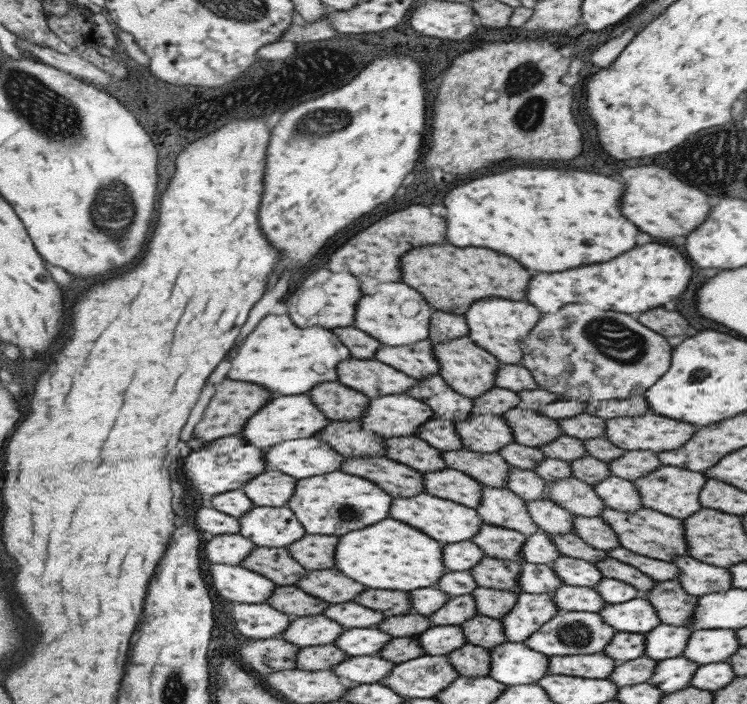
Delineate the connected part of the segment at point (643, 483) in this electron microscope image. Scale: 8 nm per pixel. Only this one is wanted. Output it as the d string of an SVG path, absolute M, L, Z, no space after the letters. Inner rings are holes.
M661 465L657 470L641 478L636 478L633 484L639 493L643 508L656 510L682 521L699 510L697 494L703 488L703 482L705 482L705 478L701 474L689 472L689 470L679 470L675 466Z

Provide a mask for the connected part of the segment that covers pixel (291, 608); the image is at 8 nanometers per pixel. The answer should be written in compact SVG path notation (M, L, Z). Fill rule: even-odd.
M277 586L265 603L283 614L293 614L293 616L321 614L329 606L327 602L317 600L317 598L301 592L295 586Z

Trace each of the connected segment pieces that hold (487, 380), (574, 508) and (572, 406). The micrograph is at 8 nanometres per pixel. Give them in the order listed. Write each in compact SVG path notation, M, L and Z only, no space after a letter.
M467 336L433 343L432 351L439 363L438 375L457 391L457 394L473 400L494 387L494 378L500 362L492 354L471 342Z
M573 476L547 481L546 498L574 516L600 516L606 507L591 485Z
M543 389L520 390L515 394L519 396L516 408L535 411L556 421L585 412L585 402L562 399Z

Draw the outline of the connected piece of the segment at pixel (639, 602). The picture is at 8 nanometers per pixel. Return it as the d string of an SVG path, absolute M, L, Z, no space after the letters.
M641 595L621 604L606 604L597 613L605 624L622 633L645 635L660 623L656 610Z

